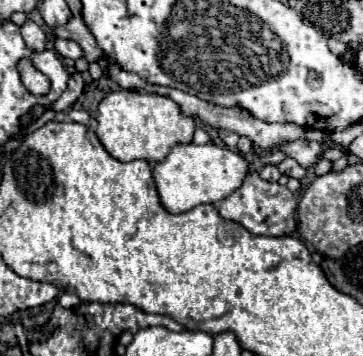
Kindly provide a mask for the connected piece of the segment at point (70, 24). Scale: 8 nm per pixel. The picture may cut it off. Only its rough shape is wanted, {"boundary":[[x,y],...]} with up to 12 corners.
{"boundary":[[80,16],[52,28],[56,38],[76,40],[88,62],[98,62],[94,36]]}

